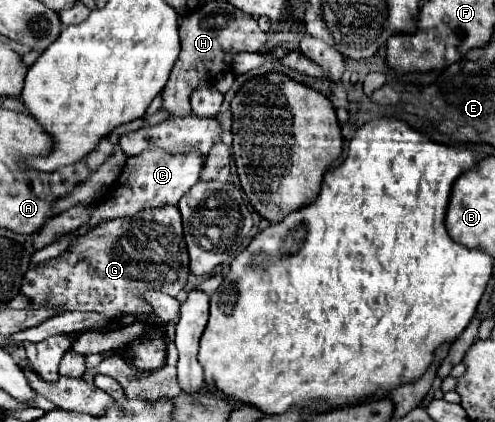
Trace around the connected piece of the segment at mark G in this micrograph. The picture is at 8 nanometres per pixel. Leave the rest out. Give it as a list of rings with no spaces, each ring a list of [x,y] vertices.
[[[178,206],[144,208],[140,214],[130,218],[116,218],[98,224],[88,234],[80,236],[72,246],[46,262],[40,262],[28,270],[22,282],[22,294],[32,300],[34,306],[54,306],[58,310],[92,310],[104,314],[108,320],[116,320],[120,314],[134,314],[138,320],[156,322],[150,304],[142,298],[146,290],[160,290],[168,296],[176,296],[188,278],[188,248],[182,236],[182,220]]]

